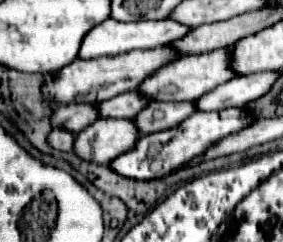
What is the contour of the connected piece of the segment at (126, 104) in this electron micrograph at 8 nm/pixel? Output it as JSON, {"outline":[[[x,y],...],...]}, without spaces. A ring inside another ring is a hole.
{"outline":[[[134,90],[96,104],[96,110],[98,118],[134,118],[146,104],[148,100],[142,100],[140,94]]]}

